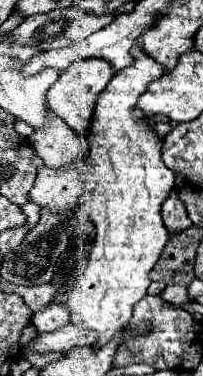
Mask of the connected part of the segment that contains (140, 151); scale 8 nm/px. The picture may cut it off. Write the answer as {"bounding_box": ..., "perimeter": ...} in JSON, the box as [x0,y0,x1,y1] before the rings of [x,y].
{"bounding_box":[68,51,174,349],"perimeter":[[[132,51],[132,55],[136,55],[136,63],[116,73],[104,95],[100,95],[100,103],[96,103],[92,135],[84,139],[90,159],[78,165],[86,183],[79,205],[94,223],[96,241],[90,249],[88,265],[70,293],[68,309],[72,323],[82,323],[86,329],[96,331],[96,349],[110,343],[132,319],[134,303],[146,295],[148,273],[168,241],[160,205],[174,187],[174,171],[164,167],[160,157],[162,139],[152,131],[152,123],[146,121],[146,115],[136,115],[134,111],[136,99],[154,79],[164,75],[164,69],[154,59],[148,59],[144,51]]]}

